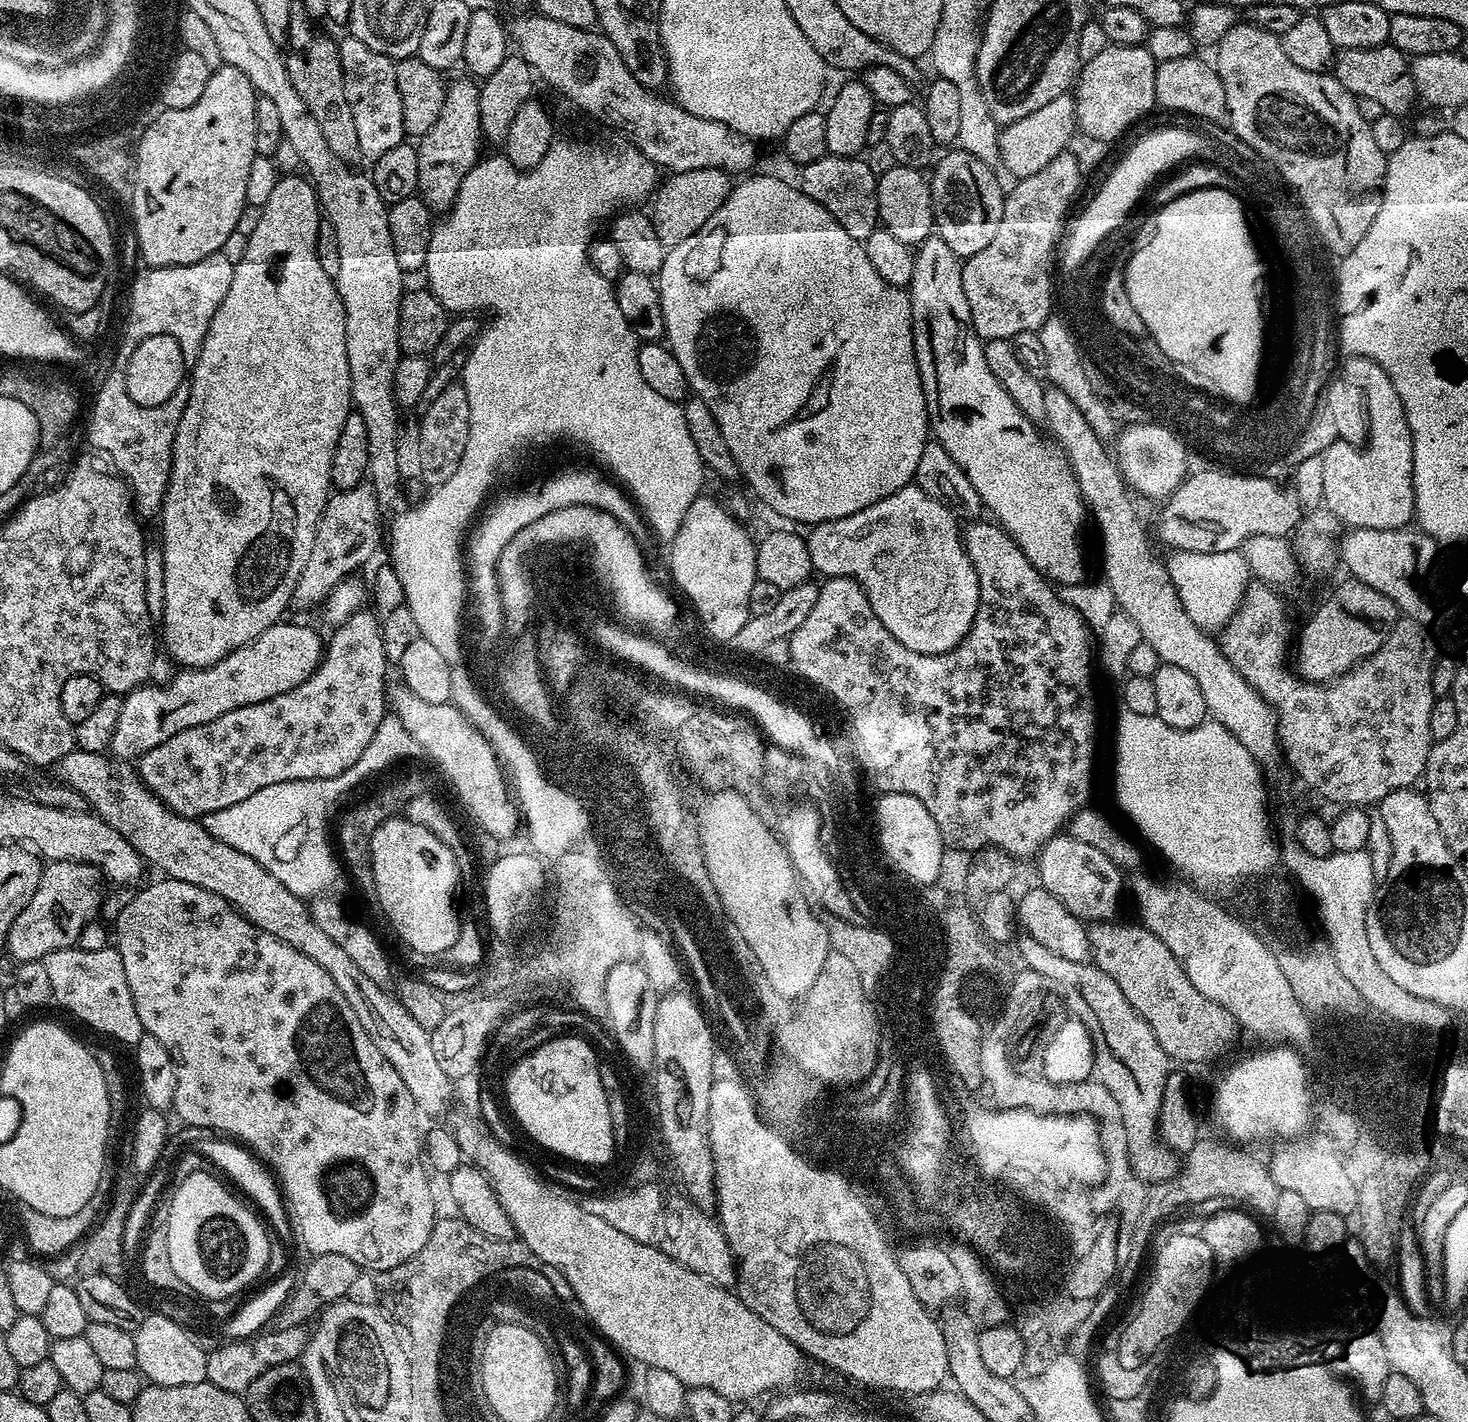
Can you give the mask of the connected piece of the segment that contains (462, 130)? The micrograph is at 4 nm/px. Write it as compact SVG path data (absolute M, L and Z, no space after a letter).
M471 79L456 80L444 89L442 112L438 120L424 136L419 137L415 145L418 154L418 182L416 187L419 195L433 210L451 209L458 194L458 186L462 178L472 169L477 160L481 159L480 144L480 111L478 98L480 89Z

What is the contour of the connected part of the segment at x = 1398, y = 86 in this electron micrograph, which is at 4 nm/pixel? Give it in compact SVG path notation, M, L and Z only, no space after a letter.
M1389 43L1383 44L1381 48L1362 50L1341 48L1332 61L1330 72L1356 99L1370 98L1371 101L1377 101L1384 113L1392 116L1406 117L1405 115L1412 108L1412 103L1417 103L1418 97L1412 82L1409 57L1403 56Z

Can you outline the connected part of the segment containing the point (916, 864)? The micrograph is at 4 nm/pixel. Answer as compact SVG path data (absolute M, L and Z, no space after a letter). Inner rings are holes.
M888 792L876 808L881 846L901 877L908 877L916 884L935 884L944 869L943 856L946 849L938 822L930 818L930 810L910 794Z

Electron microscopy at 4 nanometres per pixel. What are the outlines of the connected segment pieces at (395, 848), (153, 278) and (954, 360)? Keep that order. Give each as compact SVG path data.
M398 818L384 820L378 830L374 830L372 839L372 877L376 894L375 903L380 903L386 919L392 923L392 928L413 948L424 956L443 957L450 946L454 946L454 938L458 938L461 917L456 916L457 905L454 903L455 888L453 881L460 871L454 862L454 854L435 834L424 825L412 827L404 824Z
M223 251L215 252L198 262L190 262L186 266L141 267L141 272L137 274L132 282L128 294L128 308L122 318L128 324L128 340L126 340L126 344L118 344L118 351L122 356L128 356L132 346L134 346L134 342L138 340L138 336L156 334L156 332L172 333L184 343L184 349L188 356L197 356L202 342L206 338L206 330L230 288L230 278L234 278L233 261L231 259L228 261L224 255Z
M935 234L928 236L917 247L915 258L914 276L911 278L910 285L910 295L912 298L912 341L916 351L918 370L922 378L922 390L926 398L930 432L934 437L935 443L940 444L946 450L946 454L950 454L950 458L954 458L954 462L958 462L958 466L962 466L962 470L966 470L966 478L970 478L970 482L974 485L974 490L978 490L978 496L982 498L985 509L989 513L992 511L991 519L1012 537L1012 541L1020 547L1022 554L1026 554L1026 558L1030 558L1032 565L1045 578L1056 586L1085 583L1084 544L1080 541L1080 527L1084 524L1084 516L1086 520L1086 505L1080 493L1080 487L1076 481L1074 470L1068 461L1068 453L1064 452L1058 443L1053 442L1047 435L1044 437L1036 429L1039 427L1029 416L1022 414L1022 410L1014 402L1014 398L1010 398L1010 394L1006 392L1002 382L998 382L998 378L994 378L993 372L990 371L990 366L986 366L985 341L981 340L980 335L974 330L972 319L970 318L970 302L966 302L966 294L962 290L960 258L950 250L950 246L947 246L940 236Z

